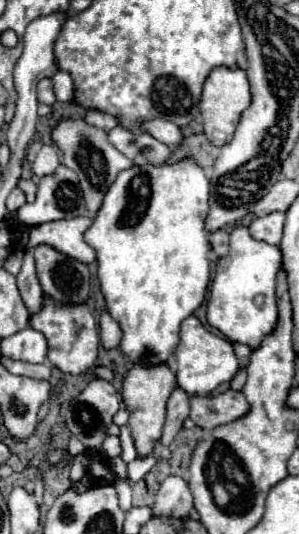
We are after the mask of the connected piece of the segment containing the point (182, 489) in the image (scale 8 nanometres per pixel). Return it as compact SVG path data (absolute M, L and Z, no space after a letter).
M168 476L164 482L160 482L160 490L154 502L154 516L160 514L160 516L184 518L188 516L190 508L192 508L192 494L184 478Z

